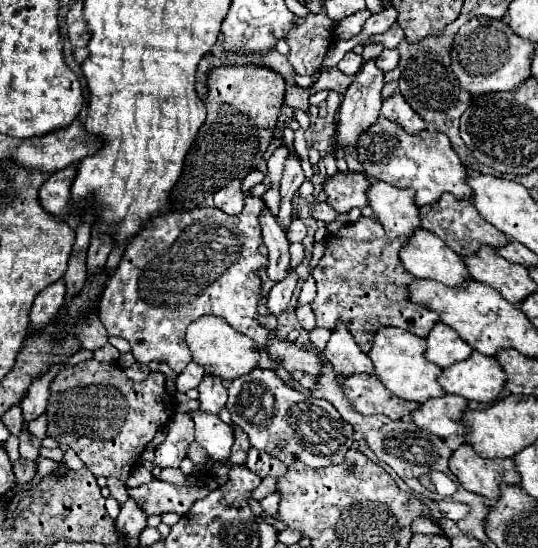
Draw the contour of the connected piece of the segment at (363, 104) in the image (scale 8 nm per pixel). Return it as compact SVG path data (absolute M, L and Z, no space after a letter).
M376 59L366 61L338 109L338 151L354 147L358 135L380 117L382 87L384 71L378 71Z

